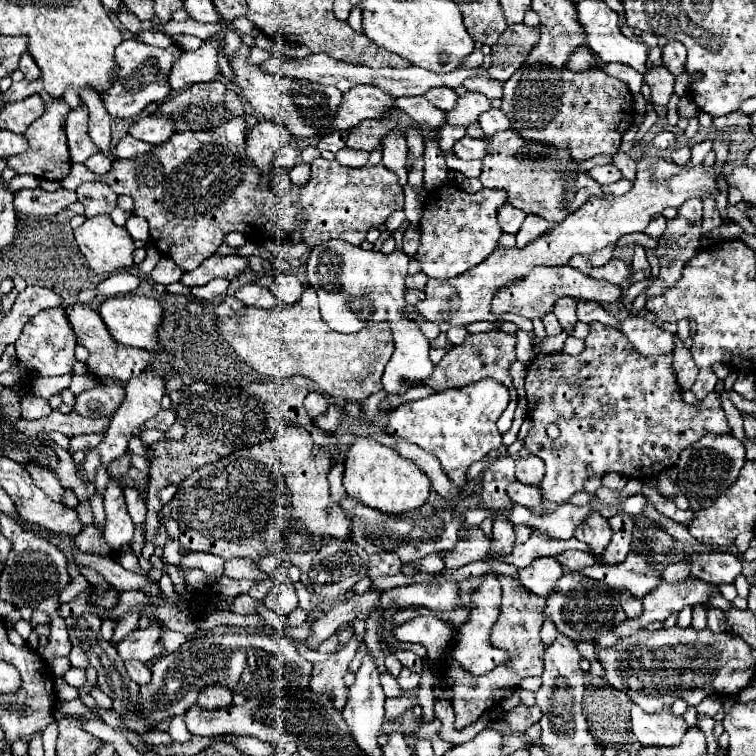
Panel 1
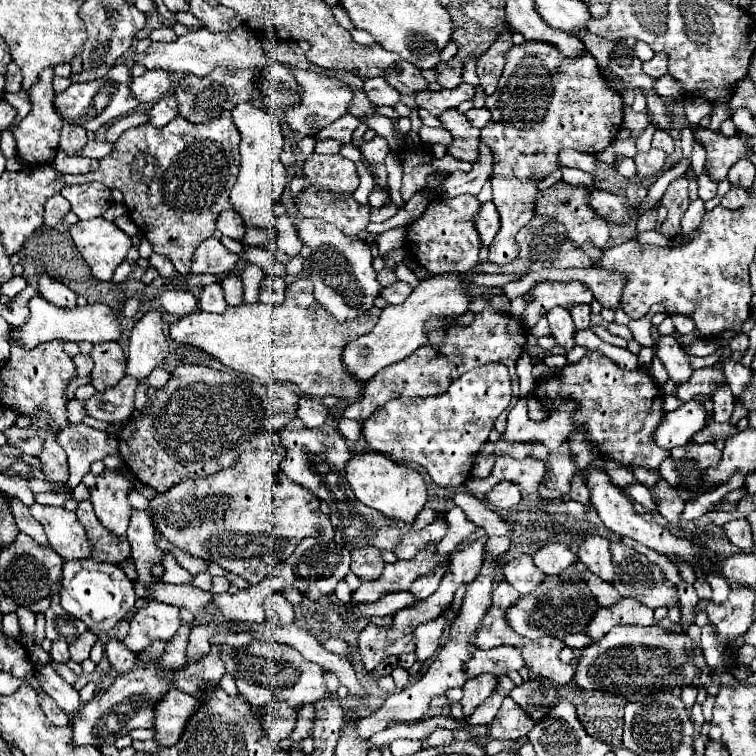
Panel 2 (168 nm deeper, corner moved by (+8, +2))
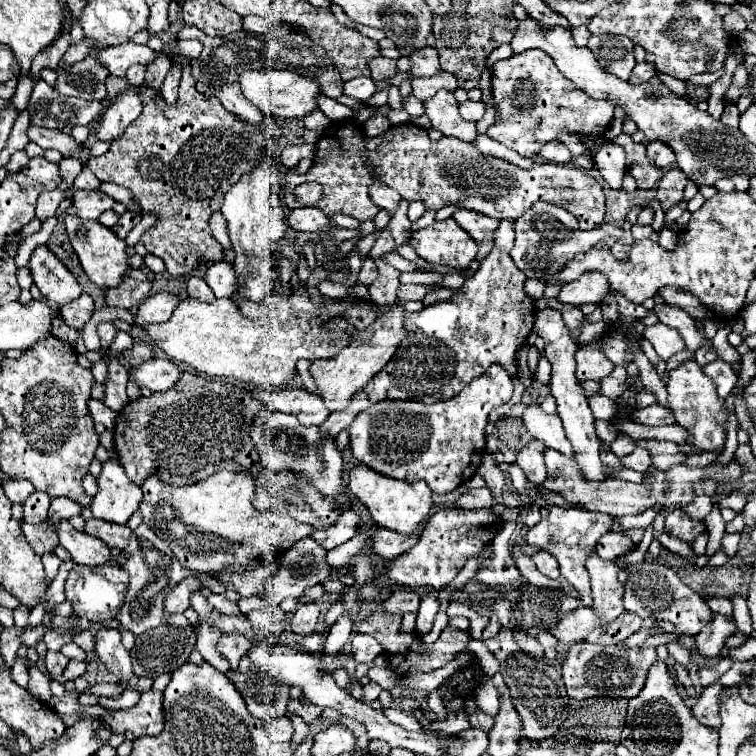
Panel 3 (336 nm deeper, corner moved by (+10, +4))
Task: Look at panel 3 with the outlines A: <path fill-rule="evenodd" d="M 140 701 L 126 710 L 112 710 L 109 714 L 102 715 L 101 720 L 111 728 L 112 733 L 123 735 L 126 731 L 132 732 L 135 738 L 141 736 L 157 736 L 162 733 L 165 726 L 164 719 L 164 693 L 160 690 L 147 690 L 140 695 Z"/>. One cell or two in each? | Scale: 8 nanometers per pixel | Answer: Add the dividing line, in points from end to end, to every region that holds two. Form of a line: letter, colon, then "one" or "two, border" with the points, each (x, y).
A: one

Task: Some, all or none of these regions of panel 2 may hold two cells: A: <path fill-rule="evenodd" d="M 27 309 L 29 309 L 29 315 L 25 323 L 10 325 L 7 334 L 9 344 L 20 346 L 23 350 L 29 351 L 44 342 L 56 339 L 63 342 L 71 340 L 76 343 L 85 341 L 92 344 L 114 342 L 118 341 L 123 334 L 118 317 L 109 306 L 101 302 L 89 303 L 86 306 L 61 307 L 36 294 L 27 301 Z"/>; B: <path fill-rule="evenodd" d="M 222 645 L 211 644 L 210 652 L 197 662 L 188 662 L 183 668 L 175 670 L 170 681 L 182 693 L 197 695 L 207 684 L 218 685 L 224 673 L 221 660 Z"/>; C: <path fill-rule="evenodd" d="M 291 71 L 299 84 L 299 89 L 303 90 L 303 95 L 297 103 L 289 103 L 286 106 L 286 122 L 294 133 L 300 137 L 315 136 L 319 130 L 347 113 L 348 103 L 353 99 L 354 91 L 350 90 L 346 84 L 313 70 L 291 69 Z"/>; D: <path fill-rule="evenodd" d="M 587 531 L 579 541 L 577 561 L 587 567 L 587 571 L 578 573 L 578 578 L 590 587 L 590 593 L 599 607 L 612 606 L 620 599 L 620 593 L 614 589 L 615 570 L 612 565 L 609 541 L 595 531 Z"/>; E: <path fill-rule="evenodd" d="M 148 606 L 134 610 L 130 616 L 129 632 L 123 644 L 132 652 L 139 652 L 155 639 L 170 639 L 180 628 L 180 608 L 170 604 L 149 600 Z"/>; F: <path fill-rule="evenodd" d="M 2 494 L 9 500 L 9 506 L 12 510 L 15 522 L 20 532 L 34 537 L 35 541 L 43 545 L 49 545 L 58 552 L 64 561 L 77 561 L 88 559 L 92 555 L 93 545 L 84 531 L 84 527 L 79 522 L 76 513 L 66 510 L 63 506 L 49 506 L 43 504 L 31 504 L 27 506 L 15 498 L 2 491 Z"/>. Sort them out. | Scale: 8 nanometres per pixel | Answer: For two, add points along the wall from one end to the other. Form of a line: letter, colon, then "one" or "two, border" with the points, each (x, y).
A: one
B: one
C: one
D: two, border (587, 571), (600, 578), (612, 585)
E: one
F: two, border (29, 506), (29, 513), (43, 528), (49, 544)

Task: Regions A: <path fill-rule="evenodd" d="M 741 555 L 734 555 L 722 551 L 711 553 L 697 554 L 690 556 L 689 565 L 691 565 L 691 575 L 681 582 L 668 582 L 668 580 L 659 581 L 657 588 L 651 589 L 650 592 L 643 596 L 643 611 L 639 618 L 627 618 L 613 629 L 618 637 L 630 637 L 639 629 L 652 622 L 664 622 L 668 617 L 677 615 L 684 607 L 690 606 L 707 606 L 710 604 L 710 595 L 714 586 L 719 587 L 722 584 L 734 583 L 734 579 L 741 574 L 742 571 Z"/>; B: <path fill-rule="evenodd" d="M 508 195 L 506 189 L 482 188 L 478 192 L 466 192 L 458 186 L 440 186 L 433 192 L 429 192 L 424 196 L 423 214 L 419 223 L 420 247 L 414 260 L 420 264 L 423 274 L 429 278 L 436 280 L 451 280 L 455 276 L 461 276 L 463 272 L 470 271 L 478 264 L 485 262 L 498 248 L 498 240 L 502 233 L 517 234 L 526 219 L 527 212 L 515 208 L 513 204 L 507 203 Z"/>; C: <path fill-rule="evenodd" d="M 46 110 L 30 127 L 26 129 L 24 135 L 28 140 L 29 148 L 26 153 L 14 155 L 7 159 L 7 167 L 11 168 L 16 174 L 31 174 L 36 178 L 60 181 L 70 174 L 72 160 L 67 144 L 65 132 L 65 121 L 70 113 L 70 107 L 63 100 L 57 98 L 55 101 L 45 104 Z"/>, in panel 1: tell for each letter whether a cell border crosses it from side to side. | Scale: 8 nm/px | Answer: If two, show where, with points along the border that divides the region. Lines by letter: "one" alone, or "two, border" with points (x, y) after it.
A: two, border (691, 576), (697, 576), (715, 585)
B: two, border (506, 203), (497, 211), (497, 220), (503, 231)
C: one

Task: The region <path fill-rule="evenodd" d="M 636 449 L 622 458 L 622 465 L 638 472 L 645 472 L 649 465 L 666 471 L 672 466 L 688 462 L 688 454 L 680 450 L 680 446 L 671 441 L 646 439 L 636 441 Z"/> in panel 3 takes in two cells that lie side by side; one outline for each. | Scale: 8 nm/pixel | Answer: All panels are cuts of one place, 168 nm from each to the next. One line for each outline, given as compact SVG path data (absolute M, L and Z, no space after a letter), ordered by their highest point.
M646 439L635 443L649 450L650 465L656 469L666 471L672 466L686 465L688 462L688 454L682 452L675 442Z
M636 445L636 449L622 458L622 465L638 472L645 472L649 468L651 457L649 457L649 450L642 446Z

